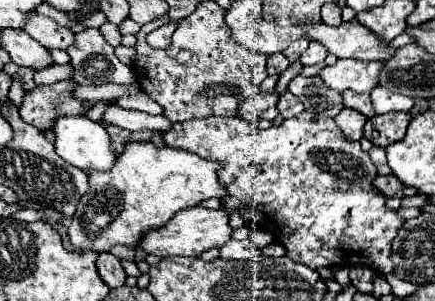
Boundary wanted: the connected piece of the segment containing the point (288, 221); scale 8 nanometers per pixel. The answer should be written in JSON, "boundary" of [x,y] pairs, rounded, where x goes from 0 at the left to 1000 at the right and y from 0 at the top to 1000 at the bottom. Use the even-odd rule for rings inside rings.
{"boundary":[[[701,365],[692,385],[651,399],[641,419],[628,412],[614,432],[595,432],[549,385],[425,399],[398,412],[393,432],[375,445],[375,465],[384,485],[421,492],[444,512],[453,505],[462,525],[503,538],[513,551],[503,571],[503,605],[517,611],[522,631],[522,651],[508,658],[513,698],[522,711],[547,708],[570,741],[577,741],[582,718],[586,744],[614,757],[655,824],[669,864],[692,870],[715,897],[733,897],[743,884],[844,884],[871,910],[908,910],[908,884],[899,870],[899,804],[931,731],[913,704],[890,704],[890,658],[876,651],[857,618],[867,585],[862,545],[853,538],[848,512],[830,498],[825,472],[802,465],[775,425],[766,392],[720,392],[720,372]]]}

